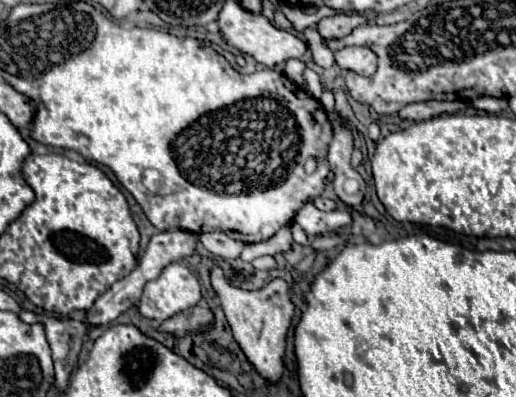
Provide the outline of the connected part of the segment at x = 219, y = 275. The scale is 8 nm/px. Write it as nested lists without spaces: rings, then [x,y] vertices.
[[[213,265],[209,269],[211,287],[219,297],[221,309],[233,329],[233,337],[255,365],[255,369],[267,377],[267,381],[277,381],[283,373],[283,353],[285,353],[285,335],[293,317],[293,303],[289,297],[289,287],[283,279],[273,279],[259,291],[245,291],[227,283],[223,269]]]

